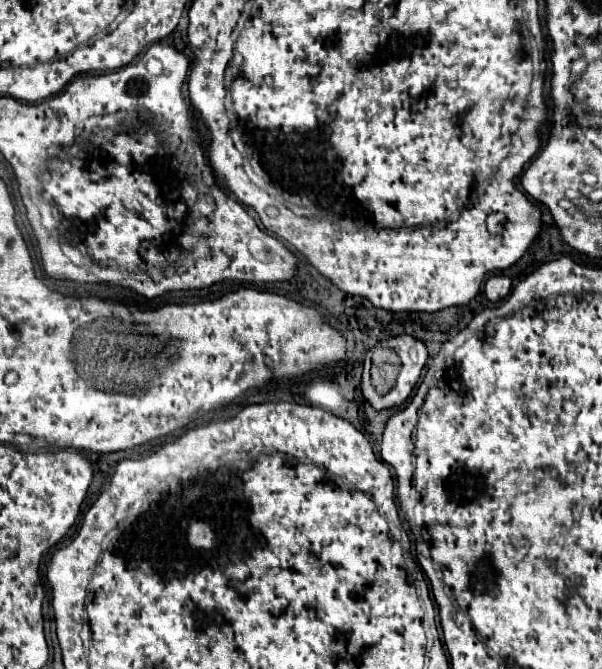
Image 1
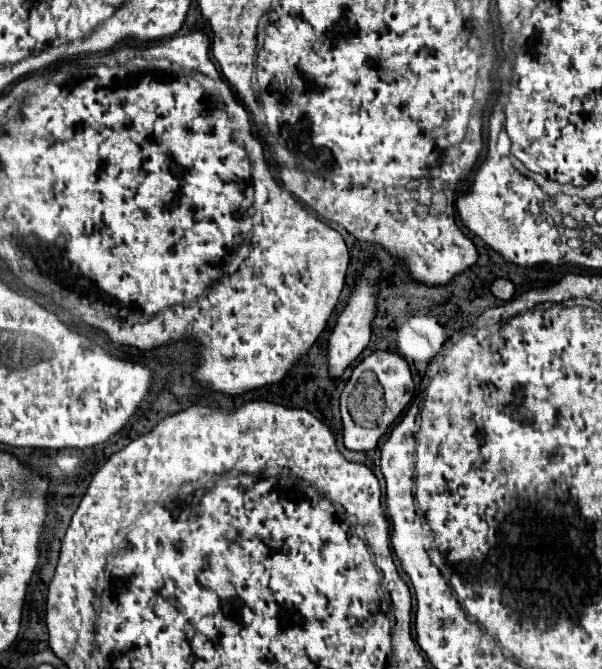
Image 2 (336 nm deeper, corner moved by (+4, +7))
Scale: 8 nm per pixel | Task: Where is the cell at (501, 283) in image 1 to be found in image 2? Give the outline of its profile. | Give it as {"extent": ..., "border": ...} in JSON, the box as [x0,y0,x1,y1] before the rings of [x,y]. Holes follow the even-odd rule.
{"extent":[491,278,515,302],"border":[[[497,278],[497,280],[491,284],[491,292],[493,292],[495,298],[507,302],[507,300],[513,298],[513,294],[515,294],[515,286],[513,286],[509,280],[505,280],[505,278]]]}

